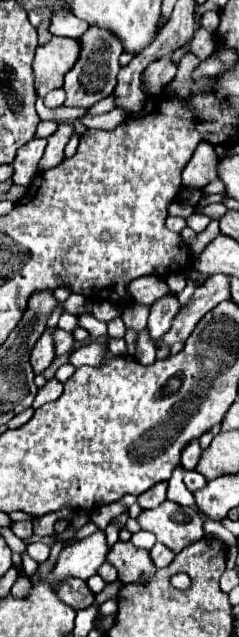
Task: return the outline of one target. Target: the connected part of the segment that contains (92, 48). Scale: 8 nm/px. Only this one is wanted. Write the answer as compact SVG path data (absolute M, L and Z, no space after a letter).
M91 26L81 38L81 58L77 60L77 66L65 74L65 84L63 90L67 92L65 106L69 108L89 108L97 104L99 100L107 98L113 94L115 84L117 84L117 74L119 74L119 56L121 56L121 42L109 34L109 30L101 30L97 26Z

